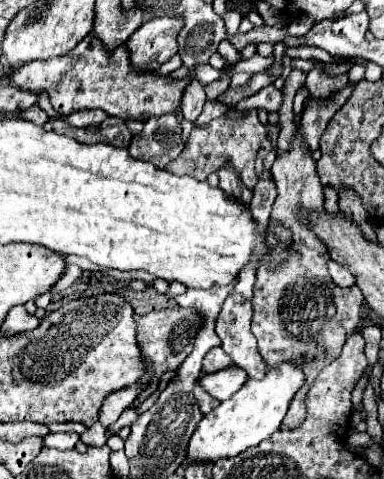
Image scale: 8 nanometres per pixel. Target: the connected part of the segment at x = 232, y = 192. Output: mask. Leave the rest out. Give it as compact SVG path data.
M222 168L218 172L220 176L220 188L228 194L228 196L234 196L234 200L242 200L242 204L250 204L252 200L252 192L240 182L238 174L232 170L232 168Z

